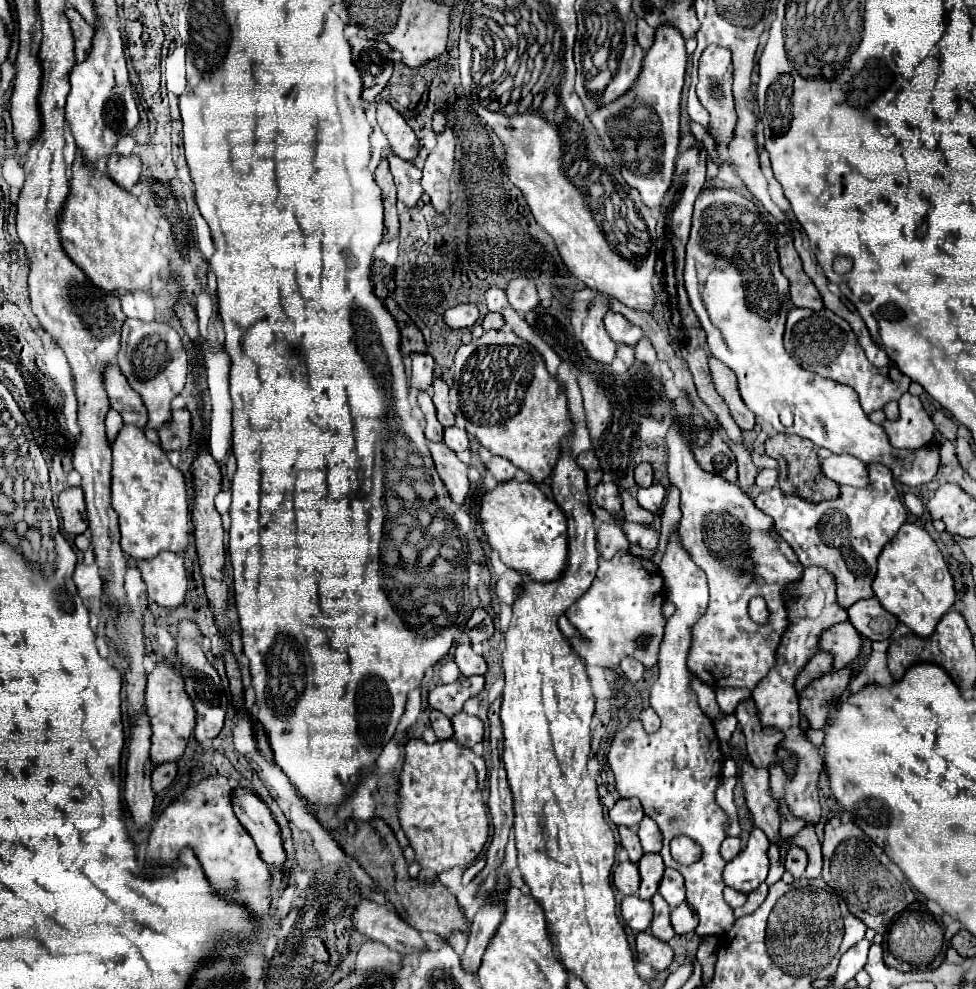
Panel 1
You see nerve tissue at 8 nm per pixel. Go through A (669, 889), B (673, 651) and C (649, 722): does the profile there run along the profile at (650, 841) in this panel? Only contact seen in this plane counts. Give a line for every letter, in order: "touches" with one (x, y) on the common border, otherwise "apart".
A: apart
B: touches (658, 829)
C: apart

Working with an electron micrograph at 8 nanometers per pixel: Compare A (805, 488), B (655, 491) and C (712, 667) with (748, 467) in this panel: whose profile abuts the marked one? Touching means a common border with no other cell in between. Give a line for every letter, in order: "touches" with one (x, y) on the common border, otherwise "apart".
A: apart
B: apart
C: touches (741, 487)

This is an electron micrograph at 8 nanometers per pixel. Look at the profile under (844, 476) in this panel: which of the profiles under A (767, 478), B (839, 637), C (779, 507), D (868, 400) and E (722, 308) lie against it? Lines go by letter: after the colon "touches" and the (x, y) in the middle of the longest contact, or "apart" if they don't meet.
A: apart
B: apart
C: touches (861, 487)
D: apart
E: touches (852, 455)

